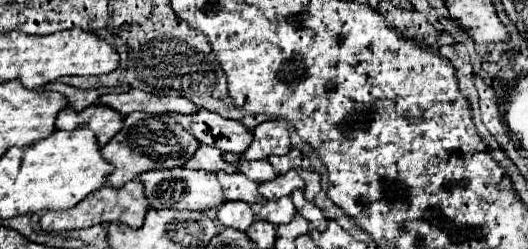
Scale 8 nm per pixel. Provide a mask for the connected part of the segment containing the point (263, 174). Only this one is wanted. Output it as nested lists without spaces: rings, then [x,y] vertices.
[[[224,153],[224,159],[234,161],[236,169],[240,173],[244,173],[246,177],[250,177],[252,181],[260,183],[260,181],[270,181],[276,177],[276,173],[268,161],[246,161],[242,155],[230,155],[230,153]]]

